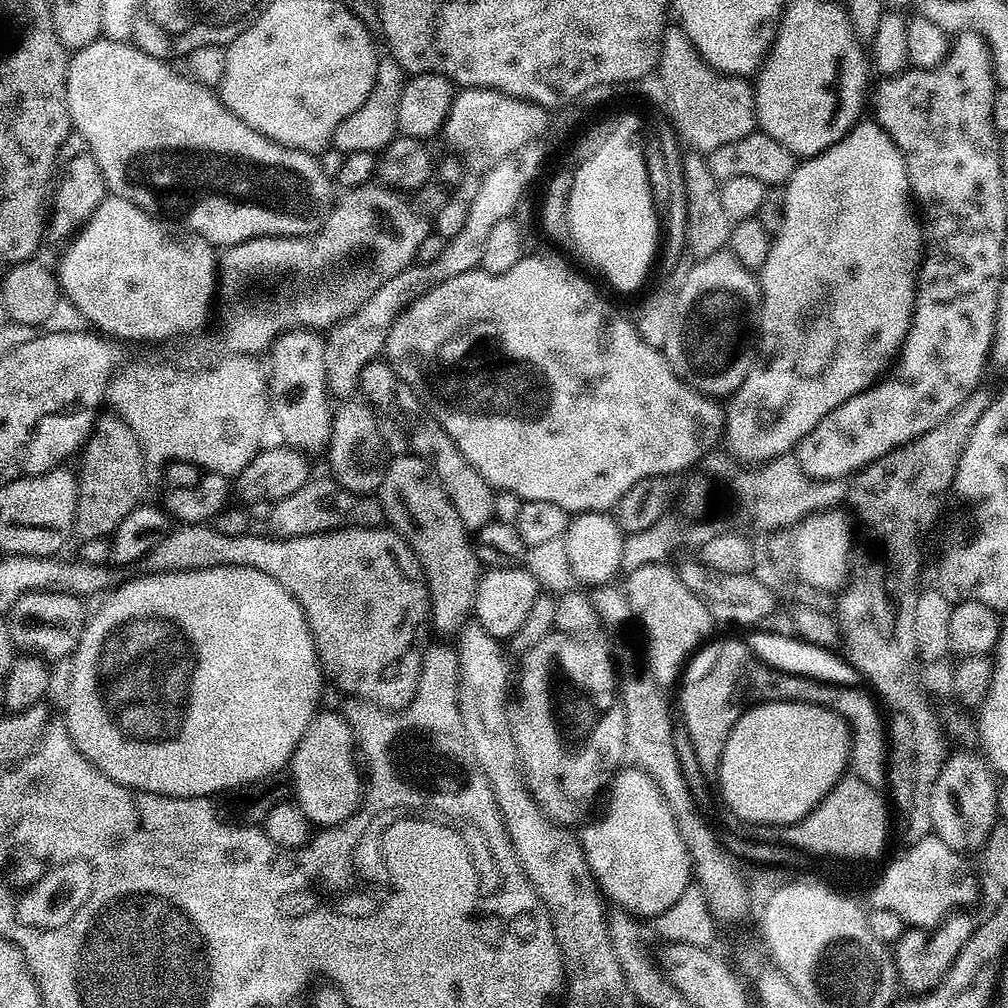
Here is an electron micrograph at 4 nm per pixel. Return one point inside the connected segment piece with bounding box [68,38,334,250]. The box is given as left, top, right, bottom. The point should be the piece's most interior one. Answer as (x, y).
(165, 142)

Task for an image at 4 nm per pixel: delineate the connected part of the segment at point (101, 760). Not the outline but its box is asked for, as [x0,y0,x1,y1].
[62,566,322,798]

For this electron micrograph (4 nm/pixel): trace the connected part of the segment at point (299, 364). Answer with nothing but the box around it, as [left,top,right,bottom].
[270,328,334,454]

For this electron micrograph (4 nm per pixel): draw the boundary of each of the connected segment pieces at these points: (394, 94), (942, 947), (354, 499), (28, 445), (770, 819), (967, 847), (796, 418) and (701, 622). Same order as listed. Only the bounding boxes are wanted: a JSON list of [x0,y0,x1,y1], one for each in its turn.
[[331,54,406,154],[894,910,977,993],[268,478,385,539],[11,398,104,480],[718,704,848,826],[930,751,998,854],[723,119,925,466],[622,562,714,690]]

